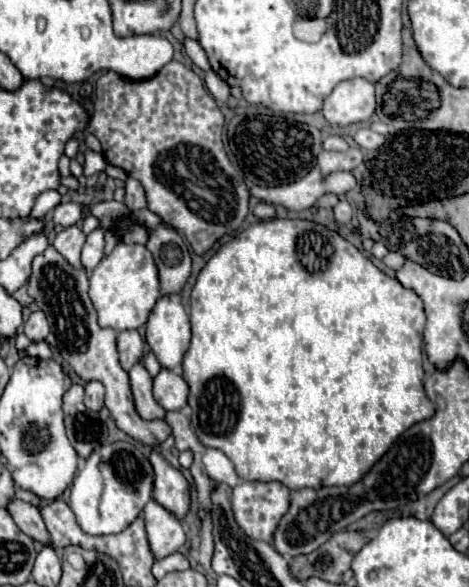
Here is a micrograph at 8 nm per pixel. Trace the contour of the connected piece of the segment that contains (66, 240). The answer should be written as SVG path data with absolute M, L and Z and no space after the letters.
M69 226L69 228L59 230L57 236L55 236L55 240L53 240L55 250L57 250L71 266L81 266L79 254L81 254L83 244L85 244L85 234L81 232L79 226Z

